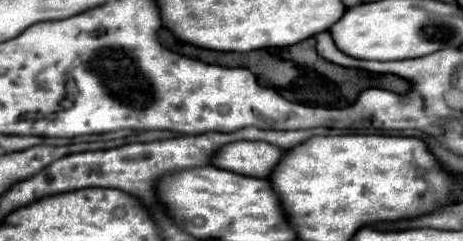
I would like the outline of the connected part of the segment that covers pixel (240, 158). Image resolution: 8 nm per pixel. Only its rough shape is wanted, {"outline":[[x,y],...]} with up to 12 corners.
{"outline":[[239,140],[221,146],[211,164],[267,178],[283,150]]}

